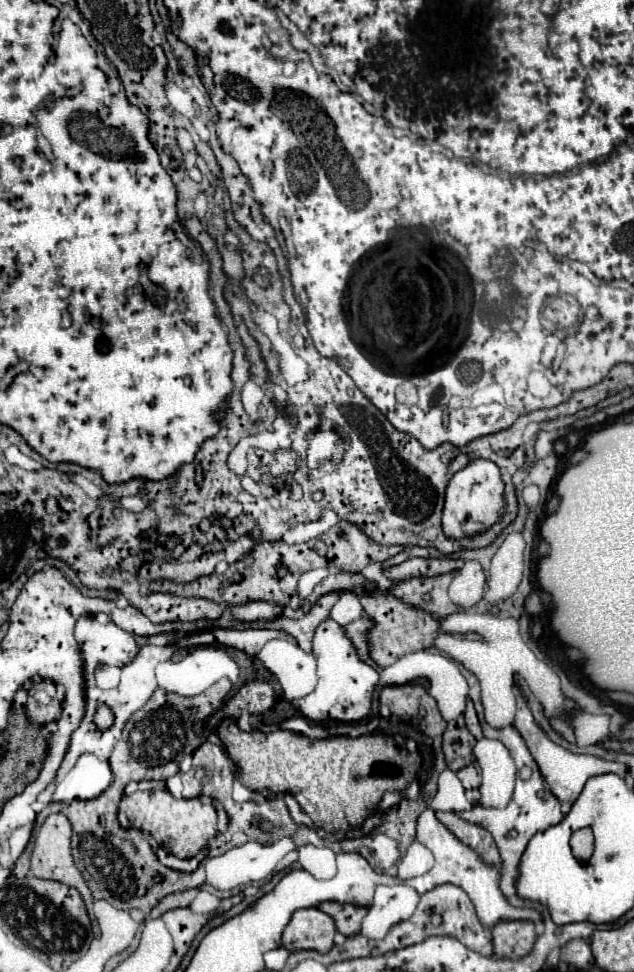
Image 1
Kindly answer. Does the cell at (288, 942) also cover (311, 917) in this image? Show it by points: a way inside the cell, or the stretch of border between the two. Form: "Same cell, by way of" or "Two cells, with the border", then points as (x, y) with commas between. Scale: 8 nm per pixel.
Same cell, by way of (296, 924)

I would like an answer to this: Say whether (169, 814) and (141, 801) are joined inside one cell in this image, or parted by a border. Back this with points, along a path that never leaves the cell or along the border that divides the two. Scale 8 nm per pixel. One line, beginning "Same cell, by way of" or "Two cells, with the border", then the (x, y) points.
Same cell, by way of (154, 811)

